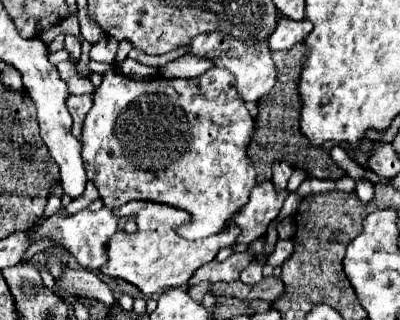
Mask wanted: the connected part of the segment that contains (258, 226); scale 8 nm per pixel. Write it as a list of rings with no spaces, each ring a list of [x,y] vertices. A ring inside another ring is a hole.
[[[272,182],[256,184],[250,194],[250,202],[232,218],[232,222],[240,228],[236,242],[250,244],[266,234],[268,224],[280,214],[286,196],[288,192],[276,192]]]

